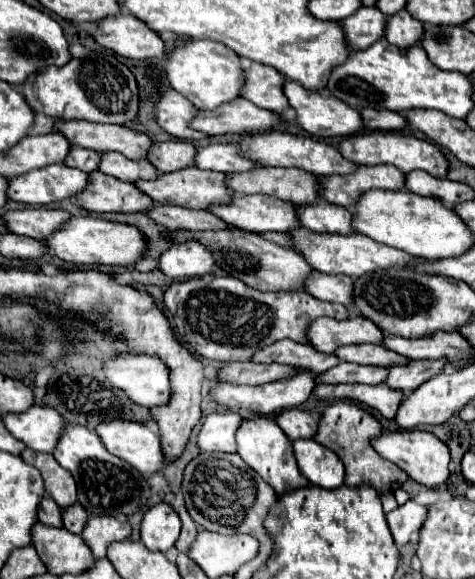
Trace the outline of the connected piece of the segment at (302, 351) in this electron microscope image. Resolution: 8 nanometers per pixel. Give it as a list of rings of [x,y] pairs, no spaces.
[[[279,340],[279,342],[259,350],[257,354],[253,354],[251,362],[291,364],[291,366],[307,368],[313,374],[321,374],[321,372],[337,366],[339,358],[335,354],[323,354],[323,352],[315,350],[309,344],[297,344],[297,342],[291,342],[291,340]]]

